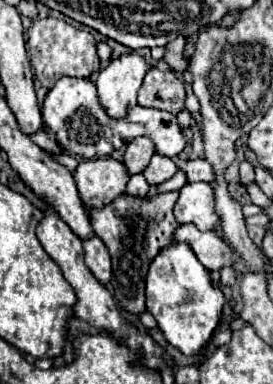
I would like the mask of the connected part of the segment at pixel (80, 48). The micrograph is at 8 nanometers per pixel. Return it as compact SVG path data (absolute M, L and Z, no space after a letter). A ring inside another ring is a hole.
M37 18L29 28L29 58L35 70L35 76L45 88L51 88L61 76L89 78L99 70L99 58L95 50L95 38L81 28L75 28L63 20L55 18Z

